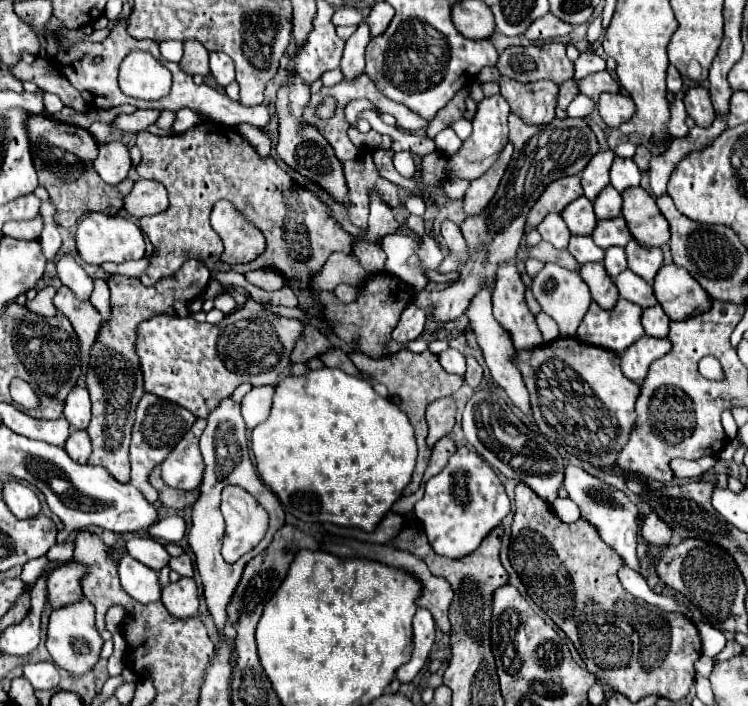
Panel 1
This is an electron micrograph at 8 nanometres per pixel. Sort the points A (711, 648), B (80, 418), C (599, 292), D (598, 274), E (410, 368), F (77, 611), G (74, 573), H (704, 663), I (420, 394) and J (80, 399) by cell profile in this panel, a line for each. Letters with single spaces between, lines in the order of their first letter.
A
B J
C D
E I
F
G
H

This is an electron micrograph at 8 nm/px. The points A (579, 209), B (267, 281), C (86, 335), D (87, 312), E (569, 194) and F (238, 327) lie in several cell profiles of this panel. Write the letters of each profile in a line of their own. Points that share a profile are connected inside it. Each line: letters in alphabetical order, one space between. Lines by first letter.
A
B
C D
E
F

